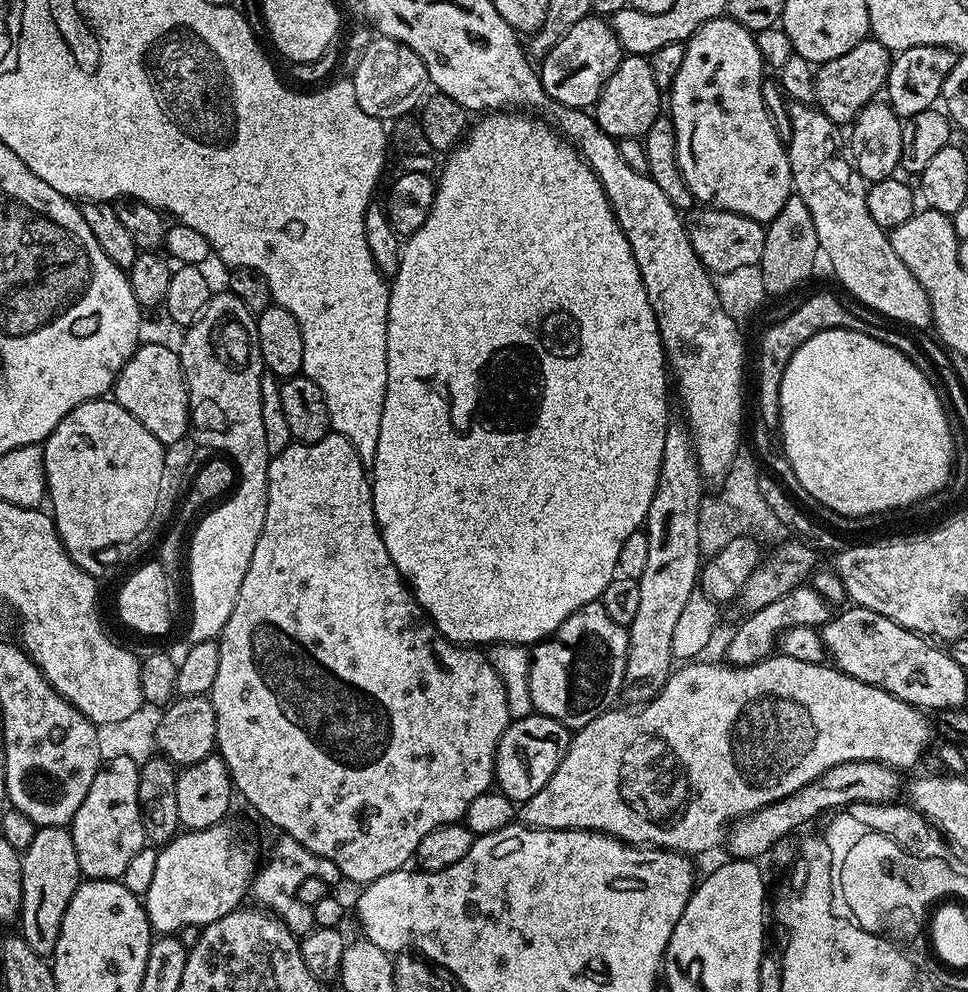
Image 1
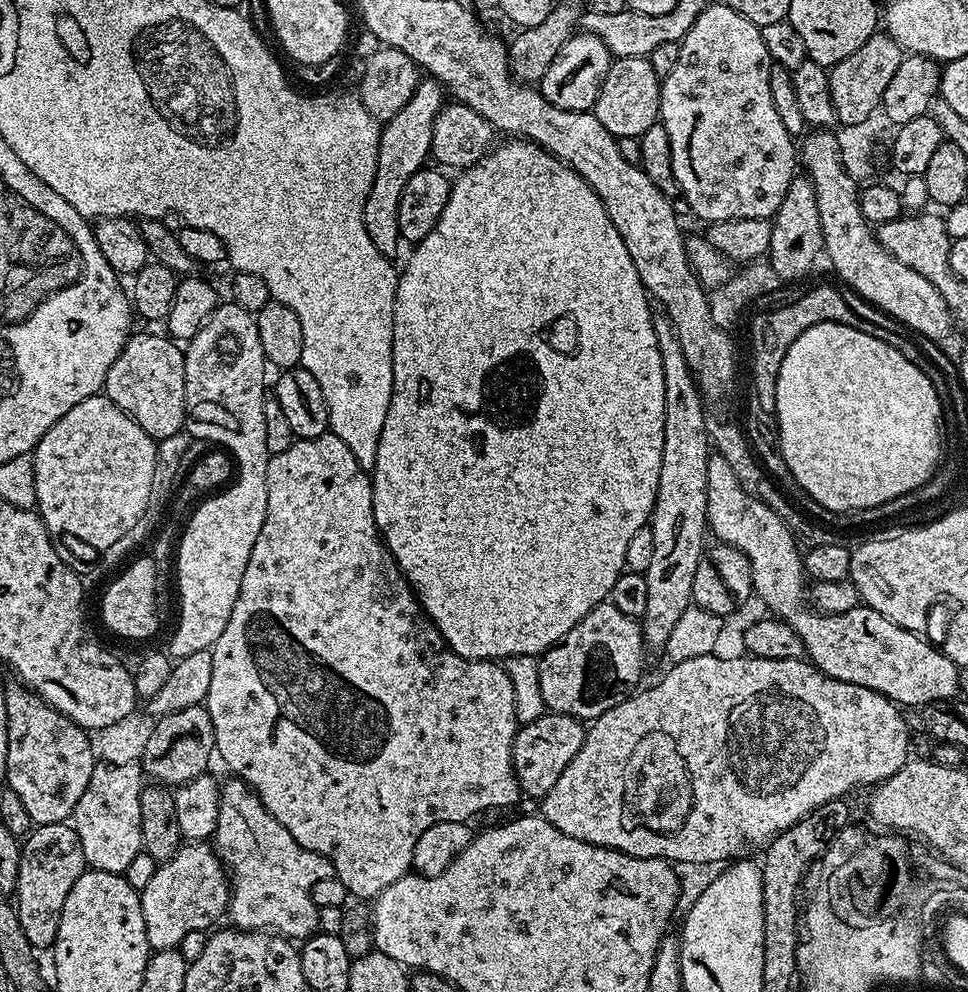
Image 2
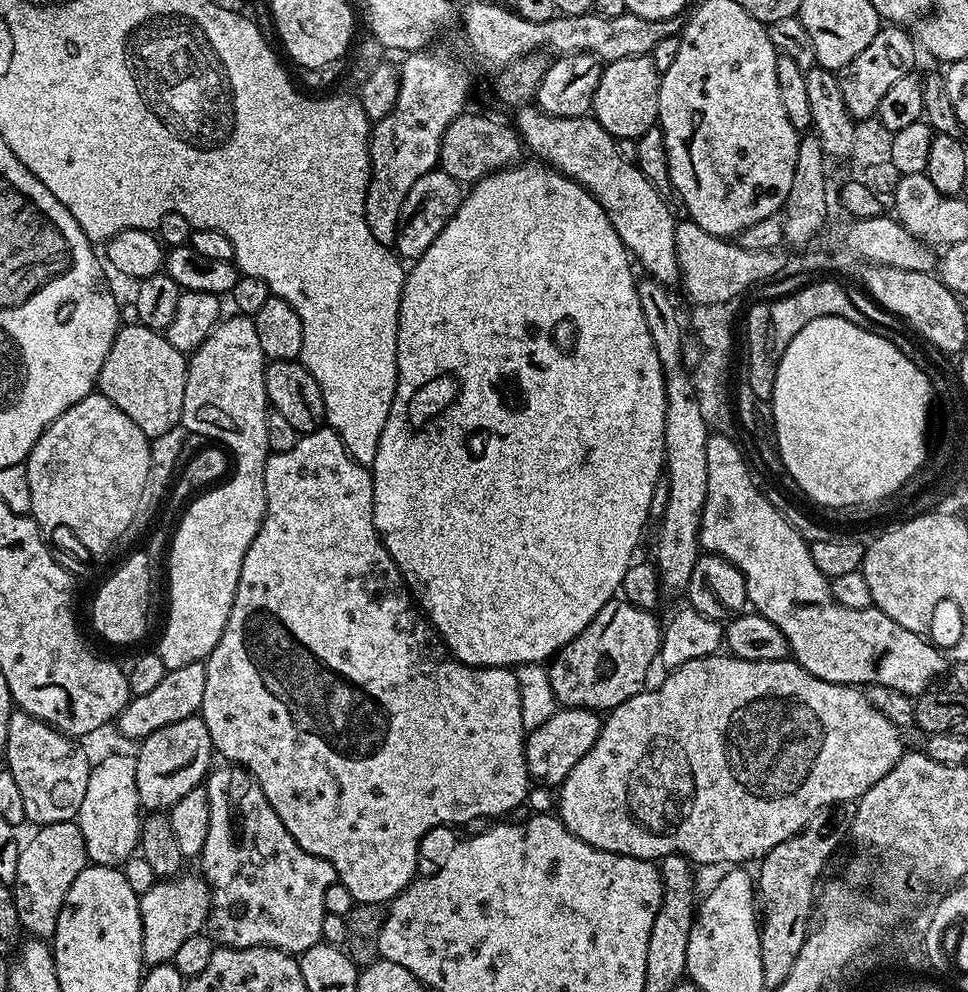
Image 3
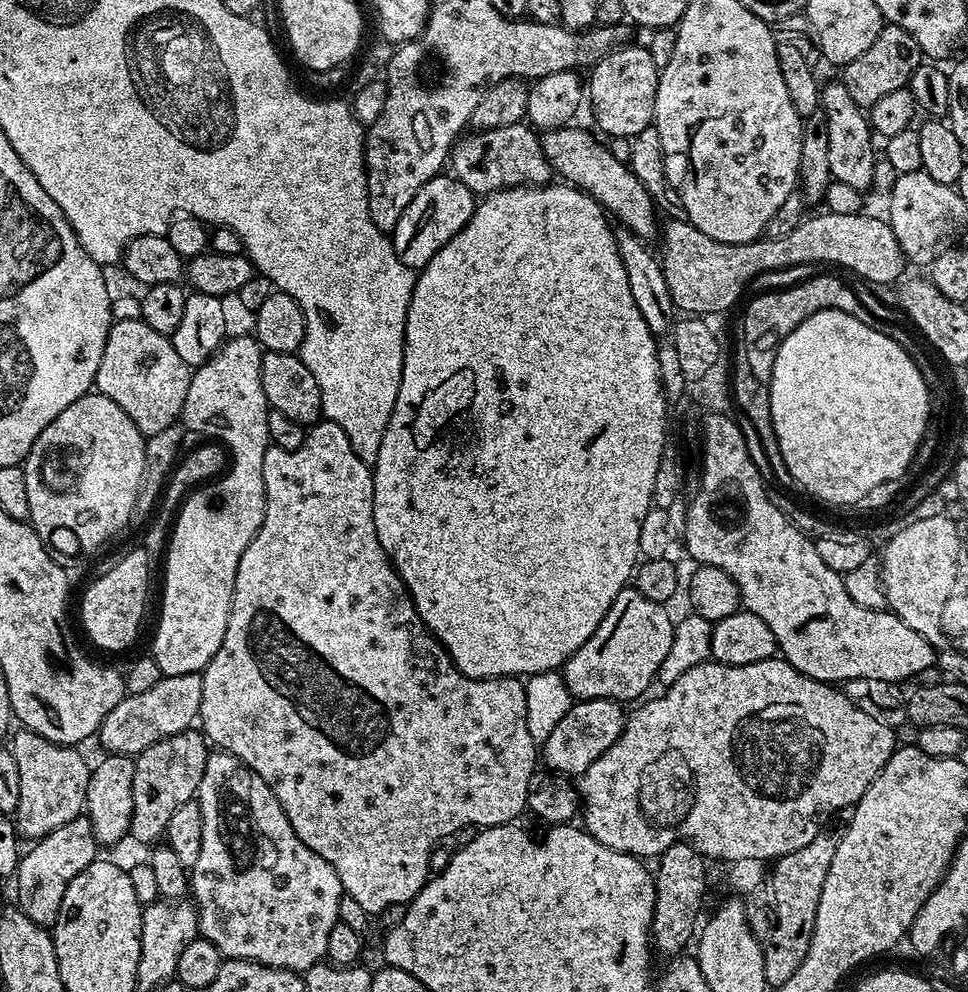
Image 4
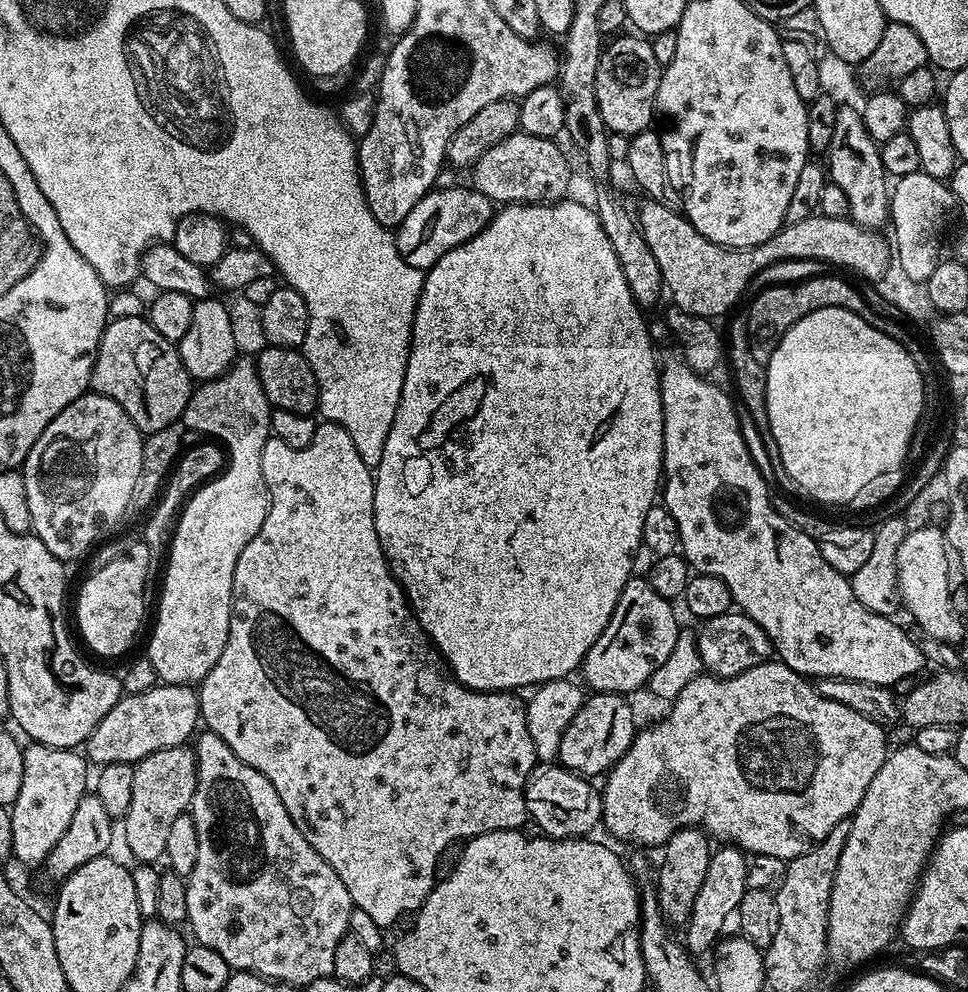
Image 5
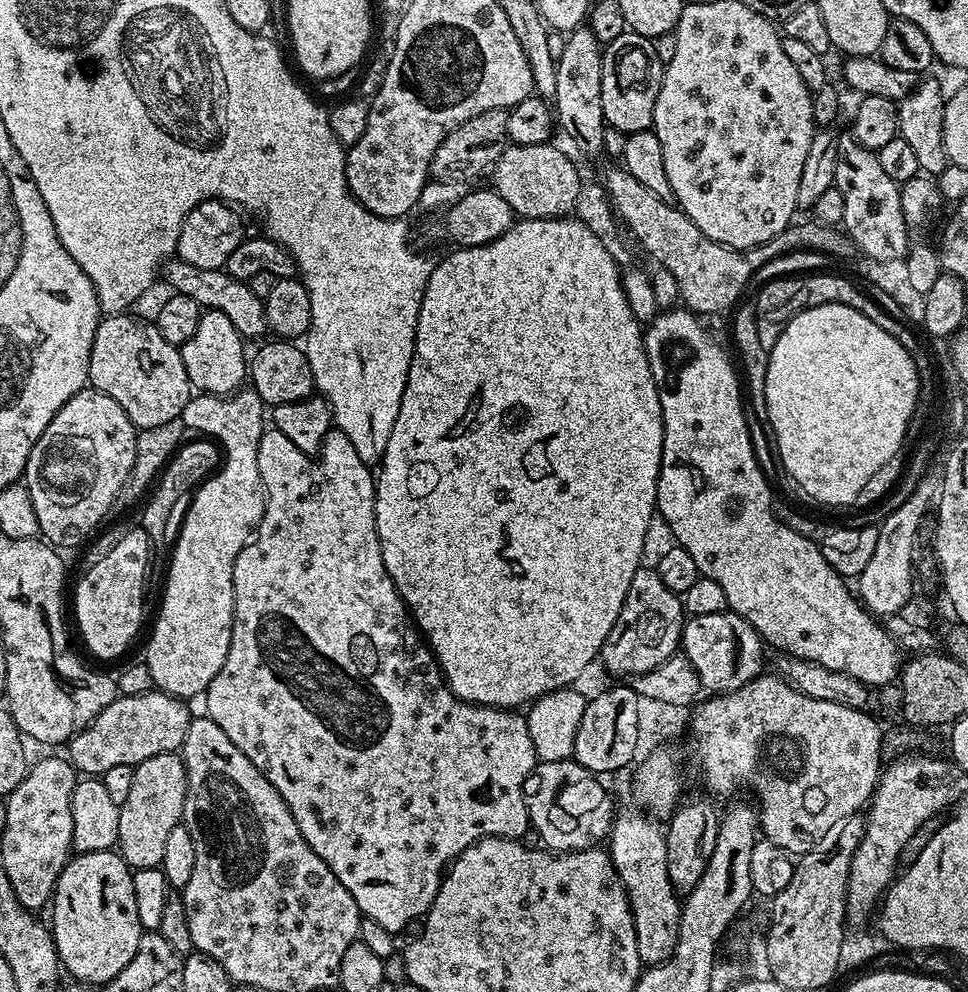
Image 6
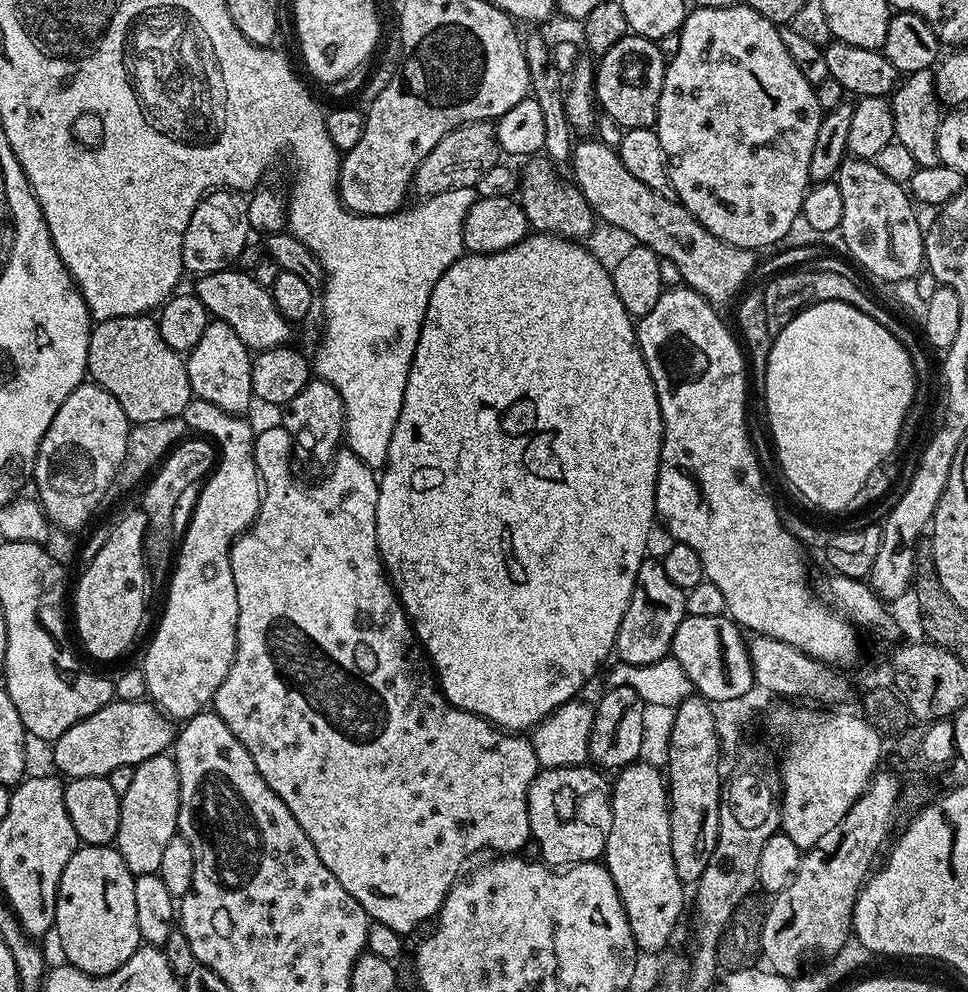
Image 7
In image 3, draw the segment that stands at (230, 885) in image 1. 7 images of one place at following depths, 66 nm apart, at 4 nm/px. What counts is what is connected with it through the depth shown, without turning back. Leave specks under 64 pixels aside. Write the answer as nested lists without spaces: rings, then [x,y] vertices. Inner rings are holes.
[[[181,874],[157,879],[153,887],[140,896],[145,965],[155,966],[171,962],[174,954],[178,954],[178,946],[182,946],[186,938],[194,938],[205,931],[211,909],[212,889],[208,887],[208,881],[203,875]]]

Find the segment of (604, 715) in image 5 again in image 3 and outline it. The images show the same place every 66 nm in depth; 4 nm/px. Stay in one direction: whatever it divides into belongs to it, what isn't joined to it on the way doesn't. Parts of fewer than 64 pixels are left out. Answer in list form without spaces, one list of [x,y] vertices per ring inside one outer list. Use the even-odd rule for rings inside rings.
[[[561,707],[553,716],[546,718],[542,726],[531,729],[524,742],[529,777],[540,786],[559,786],[566,774],[570,774],[570,770],[574,770],[578,762],[582,762],[582,754],[586,754],[586,750],[594,746],[601,723],[599,711],[591,708]]]

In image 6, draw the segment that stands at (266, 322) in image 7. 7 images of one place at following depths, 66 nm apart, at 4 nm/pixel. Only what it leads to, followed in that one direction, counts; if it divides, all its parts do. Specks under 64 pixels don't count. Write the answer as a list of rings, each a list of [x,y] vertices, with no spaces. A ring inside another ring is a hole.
[[[172,258],[165,263],[162,276],[163,279],[168,279],[172,290],[186,298],[194,298],[194,302],[198,302],[201,309],[222,310],[222,314],[226,314],[226,318],[230,318],[230,322],[234,322],[234,326],[240,331],[241,336],[251,338],[251,336],[265,334],[264,301],[258,299],[254,290],[250,290],[247,282],[234,278],[226,270],[202,269],[179,258]]]

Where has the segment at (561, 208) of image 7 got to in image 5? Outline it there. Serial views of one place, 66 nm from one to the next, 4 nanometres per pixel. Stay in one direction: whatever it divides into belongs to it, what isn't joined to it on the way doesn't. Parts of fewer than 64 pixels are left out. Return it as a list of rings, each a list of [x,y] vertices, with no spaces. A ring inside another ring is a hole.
[[[512,132],[473,164],[473,188],[496,204],[559,203],[567,197],[572,166],[556,143],[551,137]]]

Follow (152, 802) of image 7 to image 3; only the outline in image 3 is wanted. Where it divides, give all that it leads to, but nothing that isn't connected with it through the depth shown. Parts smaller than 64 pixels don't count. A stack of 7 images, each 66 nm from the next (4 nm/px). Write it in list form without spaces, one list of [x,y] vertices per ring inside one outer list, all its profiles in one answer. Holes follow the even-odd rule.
[[[199,714],[182,718],[182,722],[170,722],[139,741],[135,749],[136,781],[141,809],[164,812],[174,807],[178,798],[186,798],[190,790],[201,787],[213,767],[214,749],[210,730]]]

